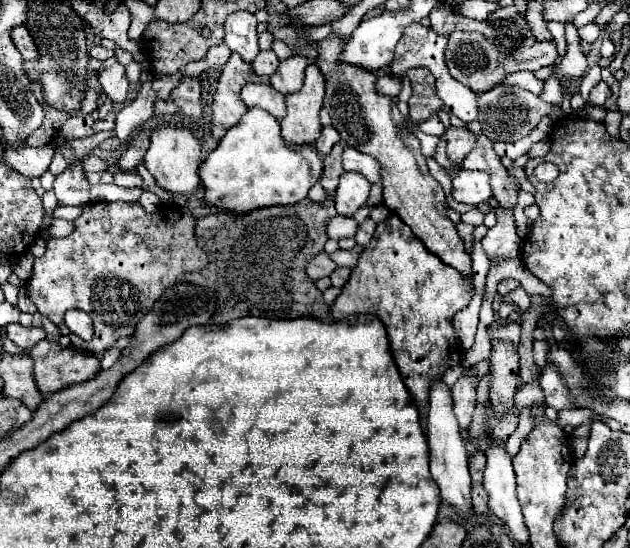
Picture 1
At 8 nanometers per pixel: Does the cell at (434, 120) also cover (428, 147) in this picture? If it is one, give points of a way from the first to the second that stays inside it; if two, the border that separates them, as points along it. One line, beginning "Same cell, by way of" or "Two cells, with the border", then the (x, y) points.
Two cells, with the border (421, 127), (426, 134), (439, 136), (440, 138), (442, 138)

